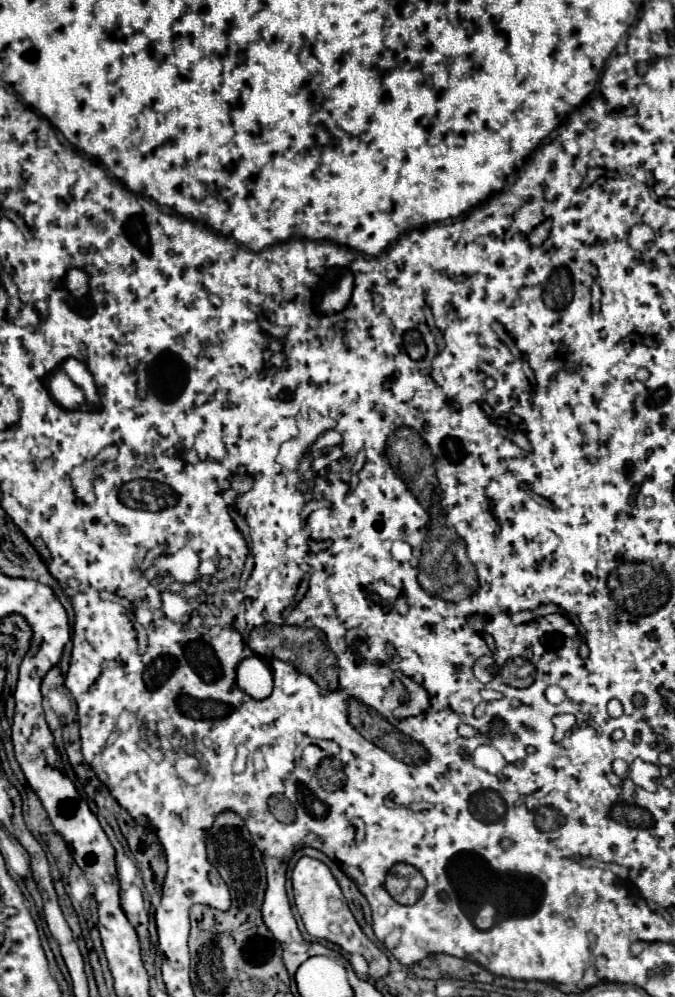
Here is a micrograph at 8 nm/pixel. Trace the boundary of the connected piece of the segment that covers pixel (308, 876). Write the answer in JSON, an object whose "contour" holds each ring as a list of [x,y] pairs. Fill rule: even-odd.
{"contour":[[[300,858],[294,872],[292,872],[292,888],[294,888],[294,902],[296,910],[304,920],[304,926],[310,936],[322,938],[328,942],[338,944],[348,954],[362,954],[370,966],[370,978],[378,980],[388,974],[390,960],[388,956],[360,930],[354,914],[348,908],[348,902],[338,886],[338,882],[332,878],[332,872],[322,862],[316,862],[314,858]]]}

